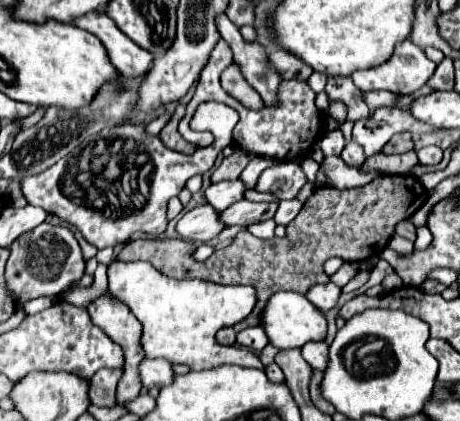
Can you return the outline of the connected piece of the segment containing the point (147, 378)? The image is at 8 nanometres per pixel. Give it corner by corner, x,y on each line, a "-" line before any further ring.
146,359
140,363
140,377
144,387
164,387
172,383
174,369
170,361
164,359

